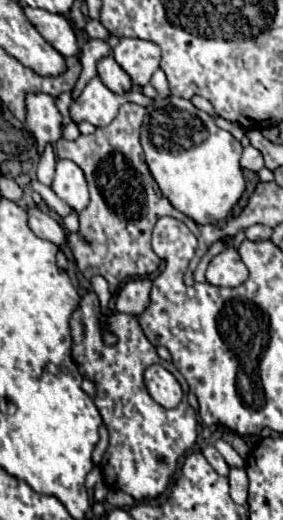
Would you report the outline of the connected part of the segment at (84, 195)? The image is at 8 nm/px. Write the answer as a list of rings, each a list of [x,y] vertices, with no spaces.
[[[67,159],[57,161],[51,189],[55,191],[55,195],[59,199],[63,199],[77,213],[83,211],[89,203],[89,191],[87,191],[85,175],[73,161],[67,161]]]

